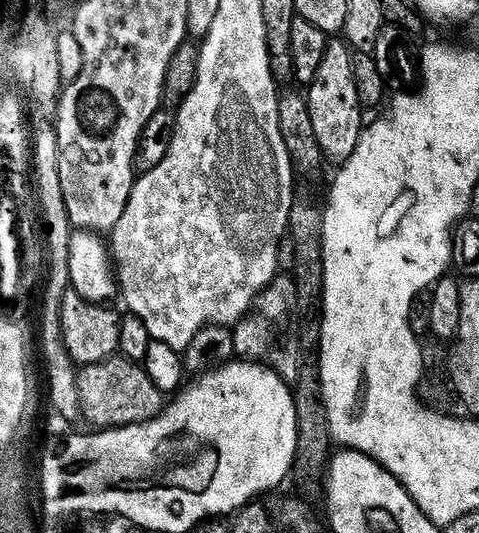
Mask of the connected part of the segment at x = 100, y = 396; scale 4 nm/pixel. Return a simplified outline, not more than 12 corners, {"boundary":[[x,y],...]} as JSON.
{"boundary":[[116,355],[78,374],[82,416],[100,430],[151,421],[165,395]]}

